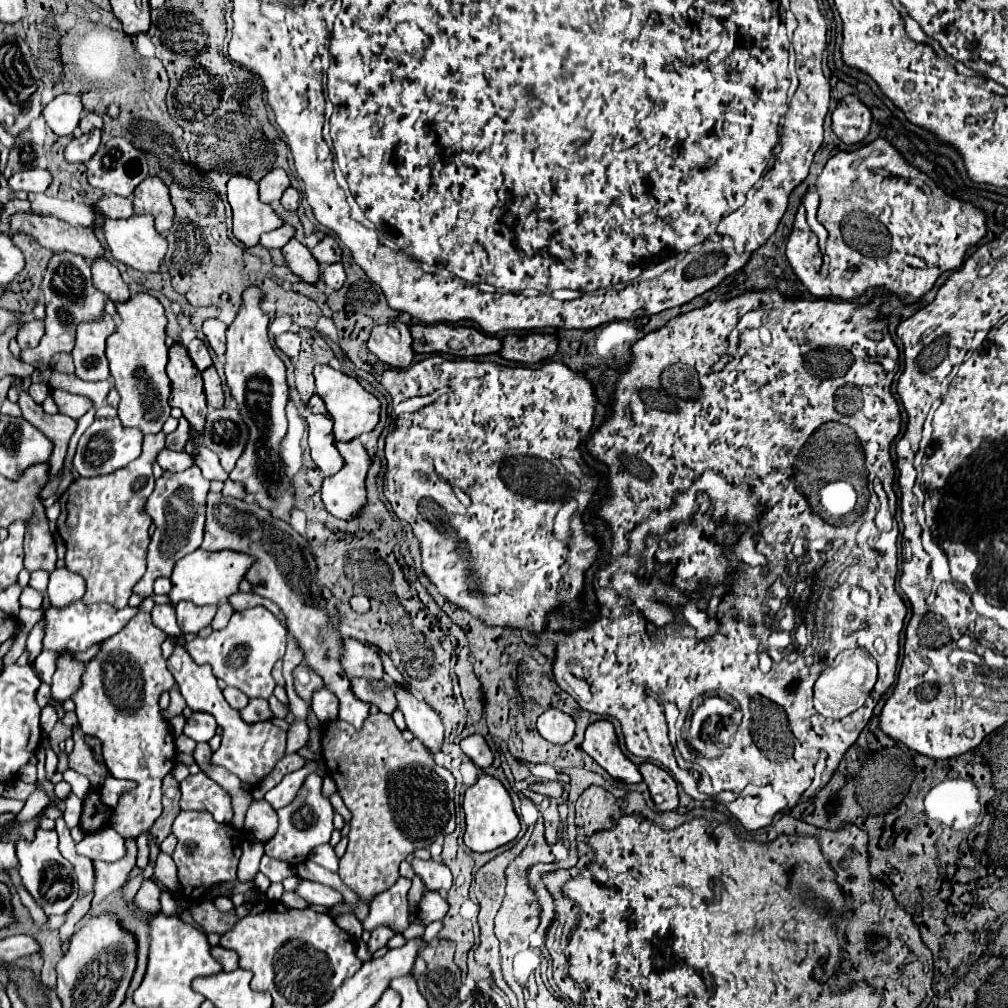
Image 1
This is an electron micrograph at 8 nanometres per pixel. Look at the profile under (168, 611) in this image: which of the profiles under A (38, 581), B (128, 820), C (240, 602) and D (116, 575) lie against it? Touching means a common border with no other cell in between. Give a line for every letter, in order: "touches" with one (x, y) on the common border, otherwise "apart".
A: apart
B: touches (156, 626)
C: apart
D: apart

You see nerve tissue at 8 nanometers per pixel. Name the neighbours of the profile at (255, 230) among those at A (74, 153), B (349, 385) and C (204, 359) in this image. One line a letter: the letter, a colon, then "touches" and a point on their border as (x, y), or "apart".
A: apart
B: apart
C: apart

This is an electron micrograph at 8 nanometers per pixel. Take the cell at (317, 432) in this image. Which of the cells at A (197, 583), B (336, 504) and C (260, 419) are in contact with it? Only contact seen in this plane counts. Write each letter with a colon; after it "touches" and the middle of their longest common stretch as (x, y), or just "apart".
A: apart
B: touches (341, 456)
C: apart

